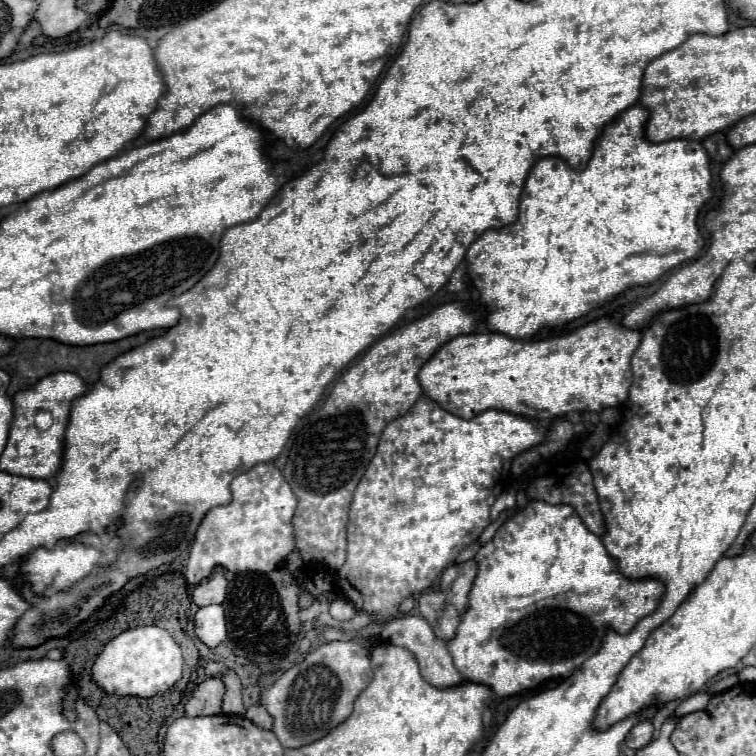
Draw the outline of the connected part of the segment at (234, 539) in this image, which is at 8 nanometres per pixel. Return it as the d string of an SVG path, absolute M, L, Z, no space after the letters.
M273 463L255 465L251 471L239 475L231 483L233 501L229 505L213 507L201 521L195 541L191 545L191 563L187 561L187 583L197 585L207 579L217 567L231 573L255 571L269 573L293 551L291 517L297 499Z

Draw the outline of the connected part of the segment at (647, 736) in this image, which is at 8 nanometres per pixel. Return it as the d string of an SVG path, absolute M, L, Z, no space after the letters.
M645 719L645 721L637 721L637 723L633 725L633 729L629 731L629 735L625 737L625 745L627 745L627 747L637 747L637 749L641 749L641 747L645 747L651 739L653 739L653 725L651 725L649 719Z

